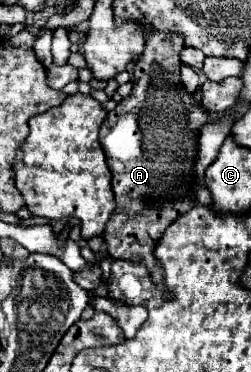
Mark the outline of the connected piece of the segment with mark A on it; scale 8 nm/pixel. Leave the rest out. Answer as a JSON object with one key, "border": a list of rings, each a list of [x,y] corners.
{"border":[[[148,32],[146,46],[138,62],[134,64],[132,78],[132,94],[124,98],[112,112],[106,116],[104,130],[100,128],[100,144],[106,152],[106,160],[112,172],[112,188],[116,196],[116,212],[104,230],[104,240],[108,244],[108,252],[114,258],[132,260],[144,264],[150,272],[150,278],[164,296],[170,296],[164,284],[164,268],[154,256],[154,248],[166,228],[184,212],[188,212],[196,204],[196,158],[198,158],[198,138],[202,126],[210,122],[208,112],[194,100],[194,96],[180,84],[180,50],[184,48],[182,36],[174,32]]]}

